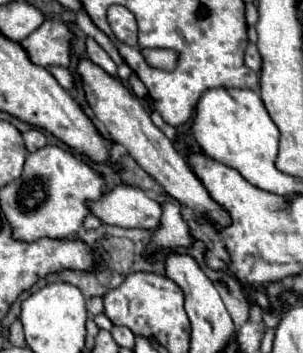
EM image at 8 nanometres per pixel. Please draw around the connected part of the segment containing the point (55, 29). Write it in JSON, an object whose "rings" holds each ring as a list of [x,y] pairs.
{"rings":[[[46,19],[34,33],[20,41],[20,45],[28,53],[30,61],[40,67],[68,67],[70,39],[72,33],[64,23]]]}

